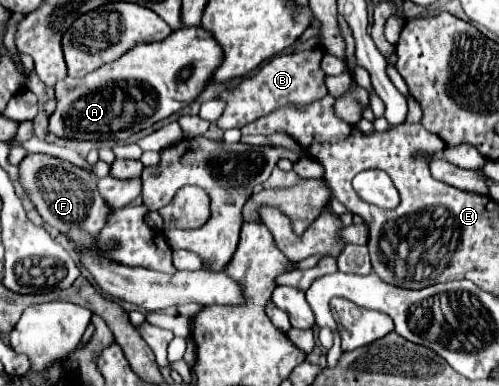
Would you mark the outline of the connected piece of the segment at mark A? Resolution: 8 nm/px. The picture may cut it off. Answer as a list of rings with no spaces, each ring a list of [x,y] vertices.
[[[187,27],[173,31],[167,39],[157,43],[145,43],[129,49],[125,57],[109,65],[101,65],[85,77],[67,77],[55,85],[57,109],[49,117],[49,131],[65,139],[81,141],[127,141],[131,135],[153,127],[155,123],[179,113],[183,107],[191,105],[197,95],[205,89],[211,73],[221,65],[221,47],[211,33],[199,27]]]

